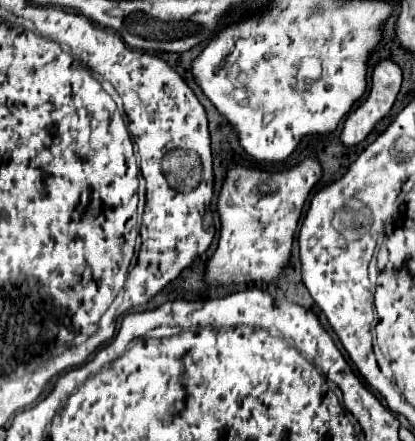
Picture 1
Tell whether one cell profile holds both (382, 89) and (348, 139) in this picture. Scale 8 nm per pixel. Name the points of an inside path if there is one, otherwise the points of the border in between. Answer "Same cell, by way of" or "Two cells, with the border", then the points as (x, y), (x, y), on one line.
Same cell, by way of (362, 112)

